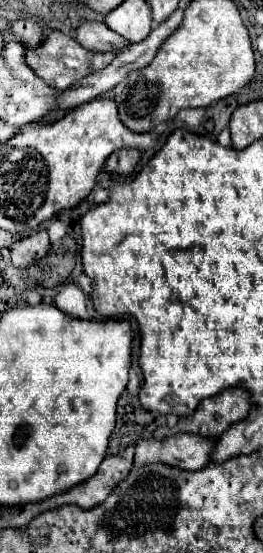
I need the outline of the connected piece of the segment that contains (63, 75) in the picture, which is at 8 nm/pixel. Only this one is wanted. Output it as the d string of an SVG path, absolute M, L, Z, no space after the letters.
M51 31L49 37L37 49L25 51L25 63L37 73L37 77L41 77L49 87L53 87L57 91L71 89L77 81L81 81L81 77L109 65L109 61L113 61L113 57L115 57L115 53L89 51L89 49L81 47L75 39L63 35L61 31Z

